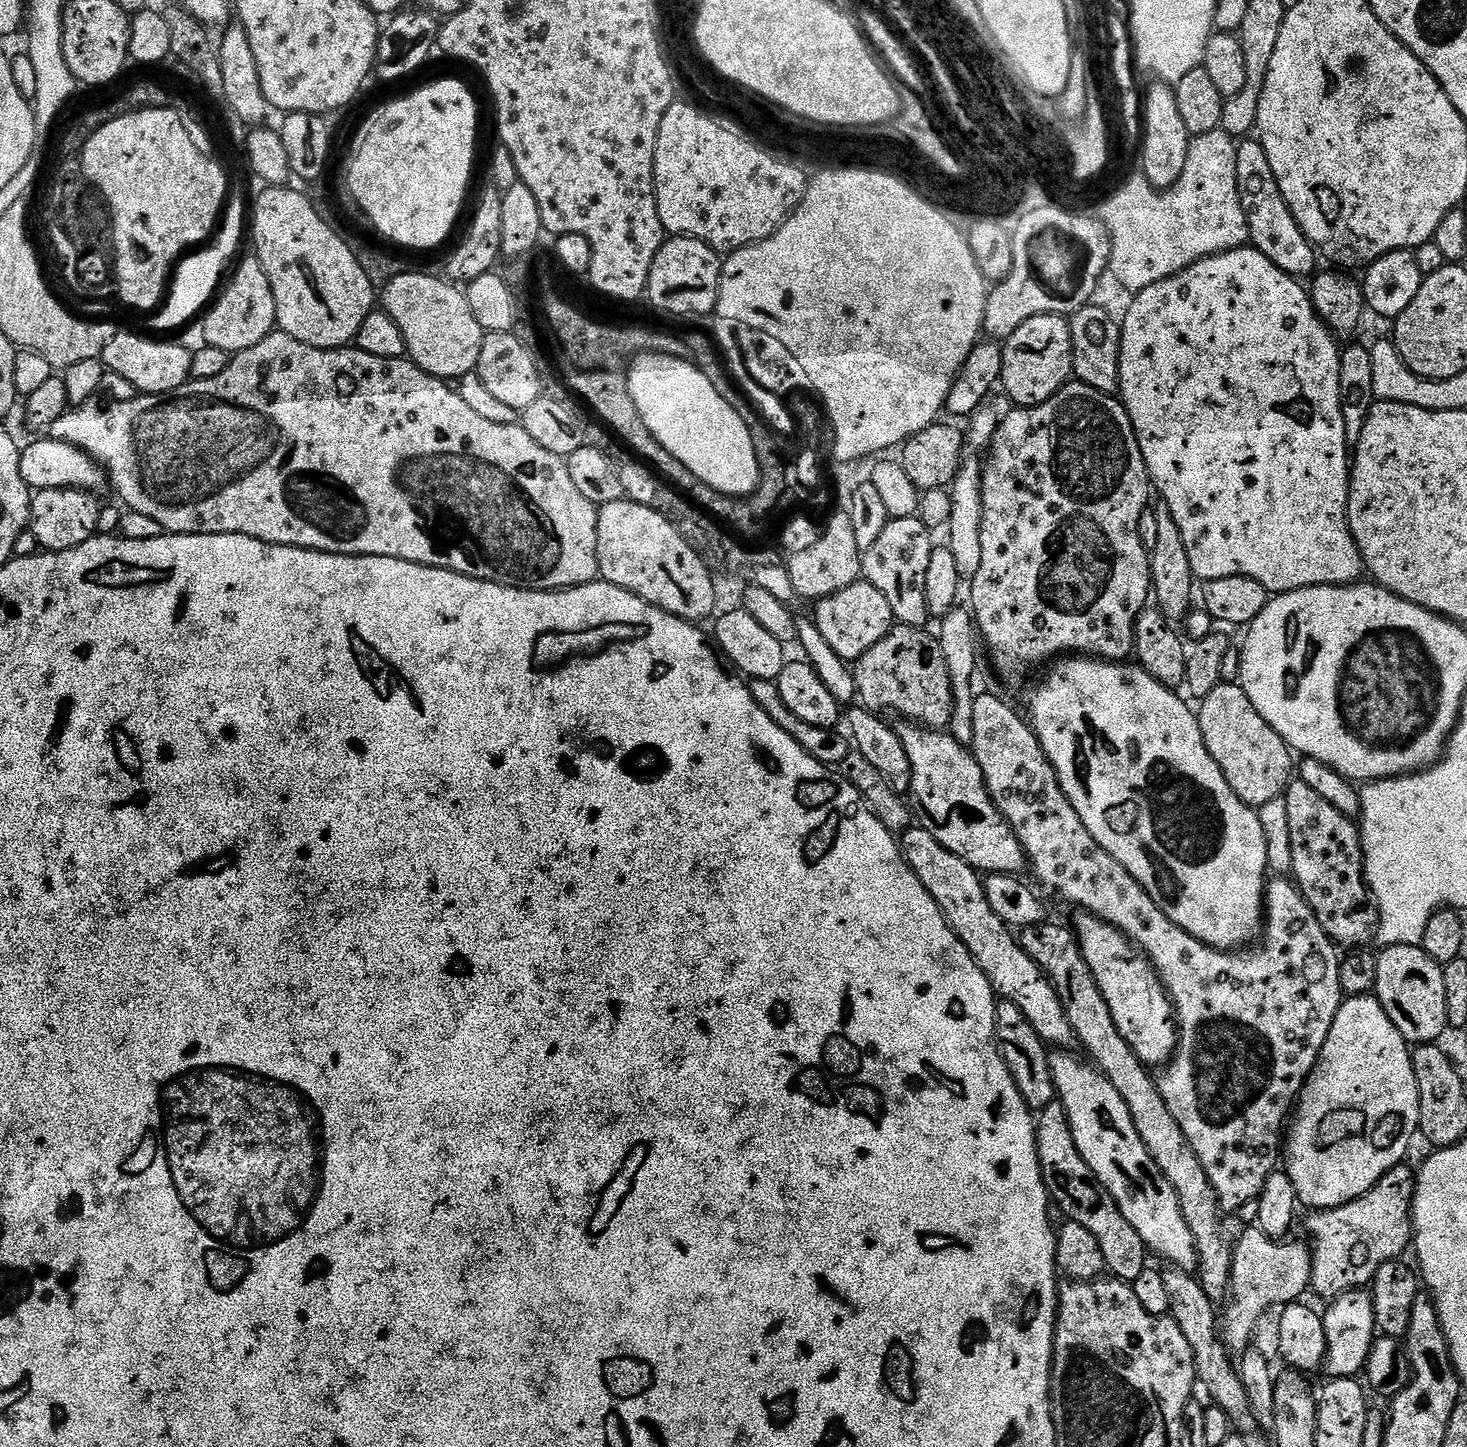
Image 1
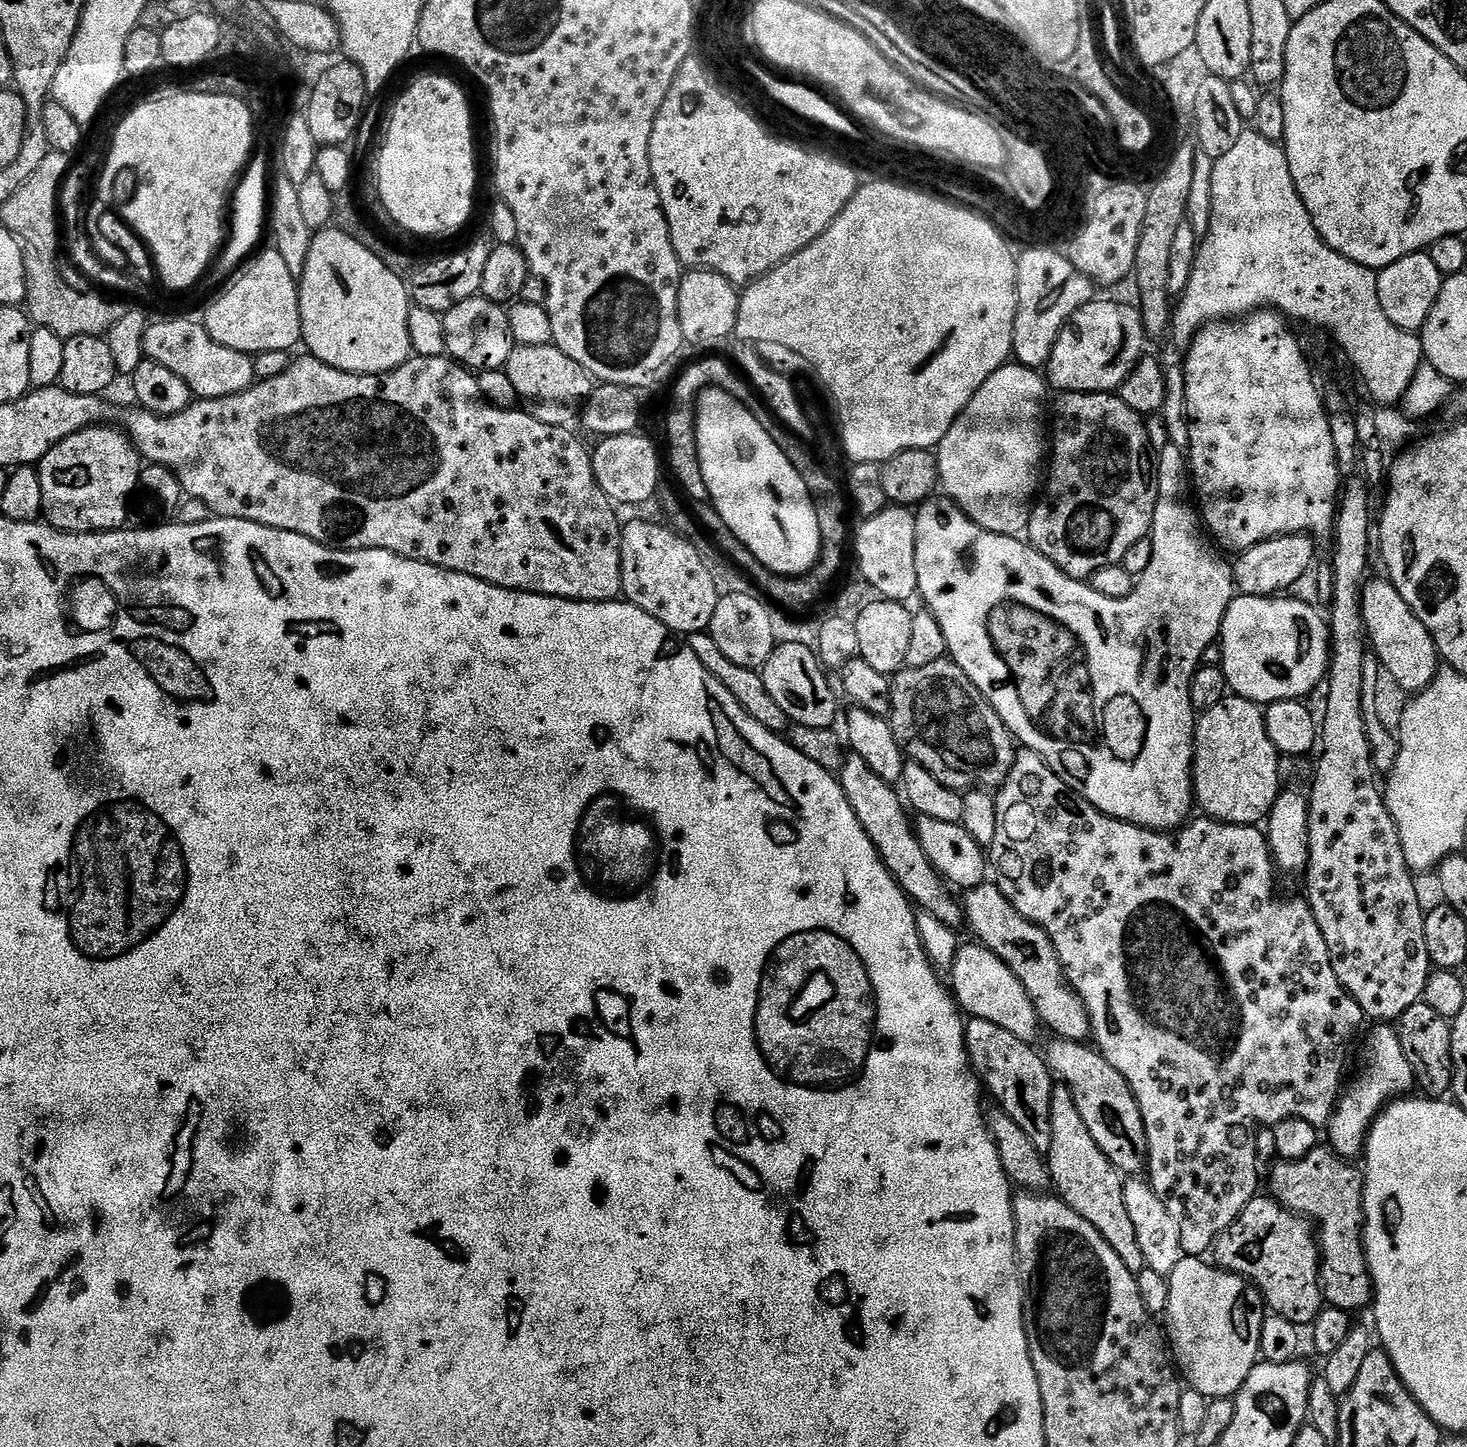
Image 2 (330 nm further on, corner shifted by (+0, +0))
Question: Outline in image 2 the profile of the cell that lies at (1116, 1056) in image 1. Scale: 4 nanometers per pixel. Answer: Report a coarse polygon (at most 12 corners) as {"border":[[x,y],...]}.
{"border":[[995,883],[967,889],[967,931],[1018,974],[1041,1025],[1087,1041],[1088,1007],[1046,930]]}

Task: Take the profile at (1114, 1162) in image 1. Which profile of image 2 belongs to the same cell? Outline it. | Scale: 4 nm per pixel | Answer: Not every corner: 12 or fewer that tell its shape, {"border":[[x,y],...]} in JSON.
{"border":[[979,942],[958,949],[950,991],[971,1019],[1035,1041],[1018,974]]}

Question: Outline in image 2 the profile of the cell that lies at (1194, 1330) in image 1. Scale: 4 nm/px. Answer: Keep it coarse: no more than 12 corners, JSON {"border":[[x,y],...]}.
{"border":[[1049,1039],[1048,1071],[1074,1094],[1122,1174],[1148,1162],[1142,1110],[1095,1047]]}

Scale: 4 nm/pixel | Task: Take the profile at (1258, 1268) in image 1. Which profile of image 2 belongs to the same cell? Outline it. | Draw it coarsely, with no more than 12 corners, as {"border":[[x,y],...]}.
{"border":[[1182,1257],[1164,1330],[1181,1379],[1231,1399],[1259,1363],[1263,1296]]}

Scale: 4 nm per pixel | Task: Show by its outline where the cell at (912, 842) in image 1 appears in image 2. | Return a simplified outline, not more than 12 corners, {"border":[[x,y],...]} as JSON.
{"border":[[865,759],[838,779],[908,899],[945,929],[961,905],[908,821],[901,793]]}

